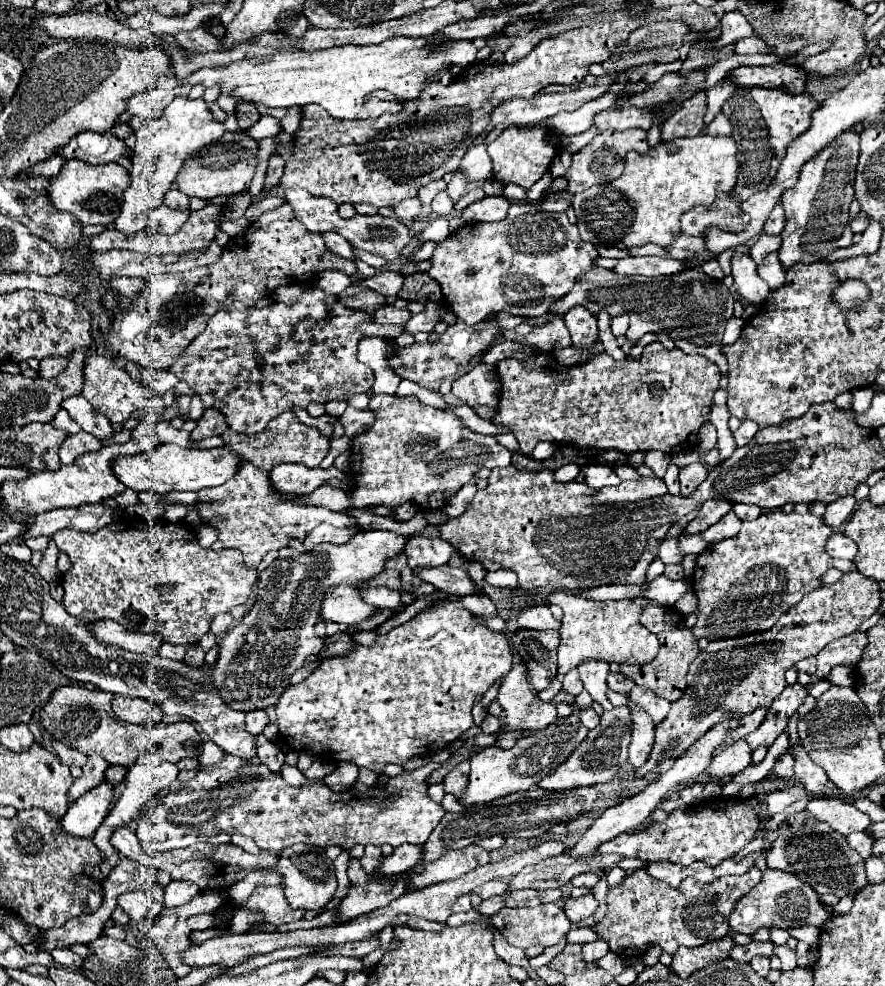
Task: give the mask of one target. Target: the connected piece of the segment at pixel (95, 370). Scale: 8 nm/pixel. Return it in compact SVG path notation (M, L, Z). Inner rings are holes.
M86 353L84 357L84 389L82 395L88 399L88 403L100 411L104 417L108 417L110 423L114 423L116 427L120 427L122 423L126 423L134 411L156 411L156 413L164 413L164 403L160 399L160 395L152 389L142 389L142 385L138 385L138 381L134 381L130 377L130 373L126 373L124 367L118 367L116 361L112 361L110 357L102 357L102 355L92 355Z

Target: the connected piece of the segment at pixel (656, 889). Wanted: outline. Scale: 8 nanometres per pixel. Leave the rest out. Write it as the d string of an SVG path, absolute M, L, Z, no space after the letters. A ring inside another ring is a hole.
M638 869L624 877L616 887L606 893L606 915L592 929L604 941L608 941L610 951L624 959L642 957L650 947L660 945L666 953L676 953L678 947L698 947L708 941L722 939L728 935L728 915L740 897L744 897L762 879L760 869L750 869L750 873L740 877L720 877L714 883L702 883L692 878L684 879L678 888L672 889L664 881L652 879L644 869Z

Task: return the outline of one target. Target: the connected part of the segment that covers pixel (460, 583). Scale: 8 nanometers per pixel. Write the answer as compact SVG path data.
M440 565L440 567L432 567L432 569L418 569L416 575L422 581L432 583L434 587L438 587L440 591L450 593L450 595L470 595L470 593L482 591L476 587L476 583L468 577L468 573L464 569L454 569L450 565Z

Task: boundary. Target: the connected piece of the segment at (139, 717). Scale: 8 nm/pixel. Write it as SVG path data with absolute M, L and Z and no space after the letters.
M118 695L112 701L112 709L116 717L128 723L152 725L152 723L160 723L164 717L162 709L156 703L142 701L142 699L130 699L130 697L118 697Z

